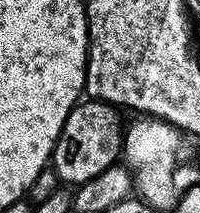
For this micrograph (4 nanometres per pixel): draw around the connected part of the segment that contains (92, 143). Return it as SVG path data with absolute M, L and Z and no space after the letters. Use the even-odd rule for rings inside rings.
M81 99L74 105L53 148L51 168L57 173L58 182L80 187L107 171L107 167L118 164L123 153L123 121L121 125L120 115L114 106L105 101Z

